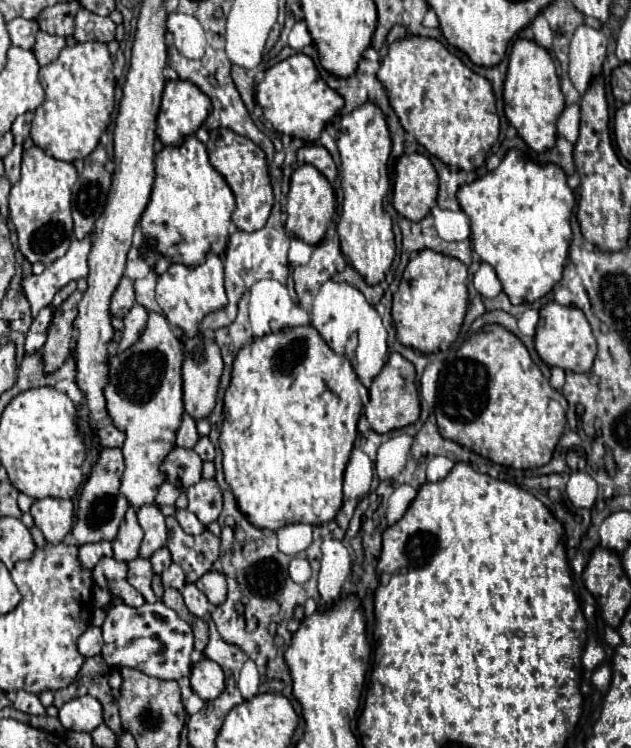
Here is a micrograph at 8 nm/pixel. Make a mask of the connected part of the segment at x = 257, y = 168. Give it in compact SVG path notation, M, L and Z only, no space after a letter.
M216 128L210 130L210 140L206 144L210 164L224 176L228 186L232 188L236 196L236 210L232 214L232 222L236 224L238 230L244 232L256 232L260 230L272 210L274 204L274 194L272 194L272 182L270 182L270 172L268 172L268 162L264 150L256 146L252 140L228 130L228 128Z

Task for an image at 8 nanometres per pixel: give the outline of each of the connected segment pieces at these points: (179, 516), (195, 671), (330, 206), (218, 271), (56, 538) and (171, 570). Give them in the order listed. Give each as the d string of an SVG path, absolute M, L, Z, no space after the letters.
M178 510L176 512L176 520L180 522L180 526L182 526L182 530L186 534L196 536L196 534L202 534L206 530L206 526L192 512L188 512L188 510Z
M206 658L206 660L202 660L202 662L198 662L198 664L192 666L190 684L192 684L192 690L204 702L212 702L224 690L224 674L222 674L222 668L216 662L212 662L212 660Z
M302 164L294 170L294 174L290 178L290 192L286 198L288 198L288 202L286 202L286 212L288 212L286 230L308 244L320 242L328 230L332 216L334 216L334 204L336 204L334 190L332 190L330 182L312 164Z
M206 254L206 260L200 266L170 264L170 268L158 278L156 300L164 310L170 324L182 328L188 336L198 334L198 322L212 310L226 306L224 292L224 270L218 254Z
M42 498L36 500L30 508L36 526L42 530L44 538L50 544L60 544L72 534L74 522L74 502L58 500L58 498Z
M170 564L160 576L162 576L164 588L176 588L176 590L180 590L186 584L184 582L184 572L182 572L182 568L178 564Z

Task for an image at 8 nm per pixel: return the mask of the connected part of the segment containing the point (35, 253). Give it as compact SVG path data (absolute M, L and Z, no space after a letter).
M32 146L24 152L20 182L10 192L10 218L16 226L18 248L28 262L52 264L64 256L72 240L72 216L70 216L70 188L78 178L74 164L56 160Z

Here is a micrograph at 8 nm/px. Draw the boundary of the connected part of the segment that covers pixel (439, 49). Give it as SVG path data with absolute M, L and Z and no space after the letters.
M408 36L390 44L388 56L382 60L378 70L378 78L384 82L388 90L390 104L400 118L400 124L406 132L410 132L418 144L422 144L432 156L440 158L452 170L478 170L484 166L486 156L492 144L498 140L498 114L494 106L494 94L490 82L478 74L474 74L468 66L460 62L452 52L448 52L438 40L434 38L420 38Z

